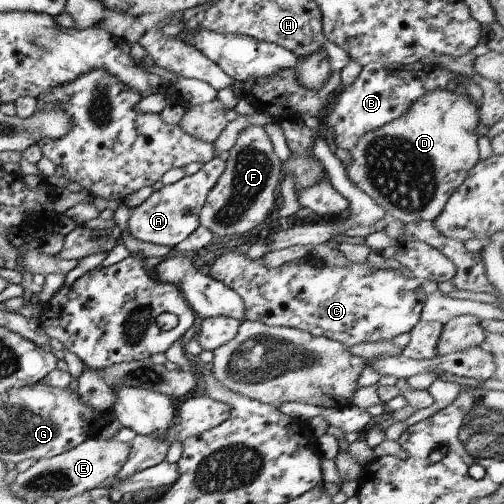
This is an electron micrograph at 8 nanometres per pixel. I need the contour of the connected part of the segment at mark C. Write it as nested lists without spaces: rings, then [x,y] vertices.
[[[232,250],[220,256],[205,270],[211,278],[221,281],[235,291],[243,301],[244,320],[259,321],[268,327],[291,327],[307,331],[314,337],[325,337],[348,347],[368,342],[390,340],[397,334],[409,332],[420,320],[426,291],[413,276],[403,278],[397,270],[376,270],[368,262],[345,267],[328,267],[312,259],[294,266],[279,266],[267,270],[262,258],[250,261]]]

